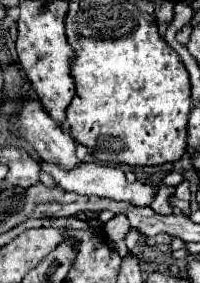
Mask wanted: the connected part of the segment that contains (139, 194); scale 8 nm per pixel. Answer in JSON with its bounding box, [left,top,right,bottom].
[41,161,157,207]

